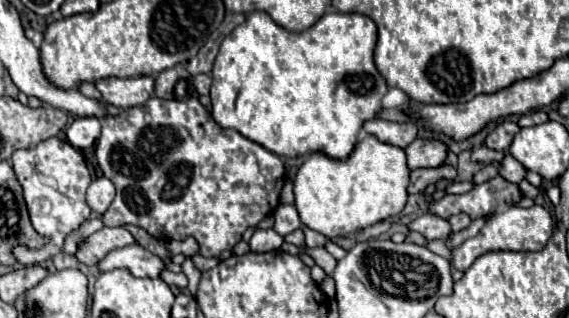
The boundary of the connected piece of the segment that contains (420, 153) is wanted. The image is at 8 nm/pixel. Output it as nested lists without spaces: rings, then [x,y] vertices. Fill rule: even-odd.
[[[415,139],[411,145],[405,147],[407,167],[421,169],[421,167],[439,167],[447,157],[447,147],[441,141],[427,141]]]

